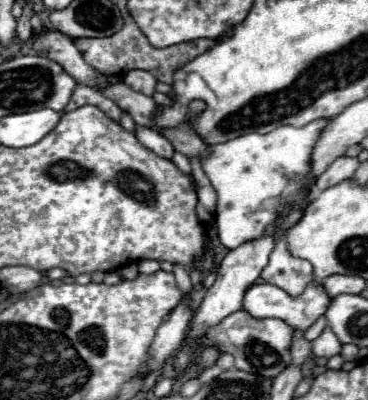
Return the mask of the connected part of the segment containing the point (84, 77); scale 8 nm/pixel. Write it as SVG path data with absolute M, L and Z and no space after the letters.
M58 31L38 35L34 41L34 47L36 47L36 51L46 51L48 59L60 63L64 67L64 71L76 79L76 83L102 89L106 85L122 81L122 77L118 77L118 75L104 75L104 73L96 71L94 67L90 67L82 59L80 51L74 47L70 37L58 33Z

